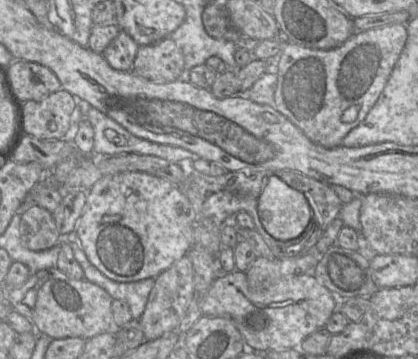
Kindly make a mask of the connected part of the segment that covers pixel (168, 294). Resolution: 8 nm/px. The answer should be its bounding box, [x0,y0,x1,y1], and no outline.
[139,255,193,341]

